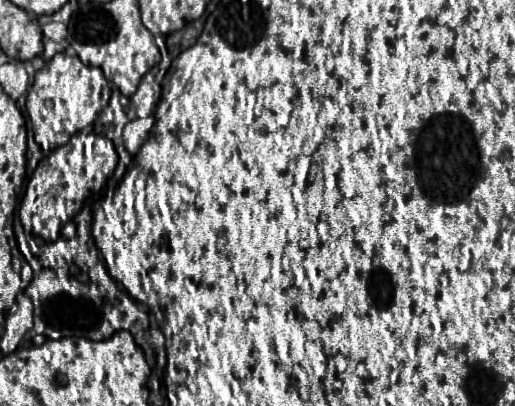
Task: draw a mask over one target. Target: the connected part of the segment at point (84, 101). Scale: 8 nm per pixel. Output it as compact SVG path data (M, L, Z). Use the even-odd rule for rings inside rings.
M56 54L42 70L36 72L34 84L26 98L26 113L32 120L34 138L44 154L66 144L70 136L90 126L105 108L111 96L109 83L102 70L84 66L78 56Z

